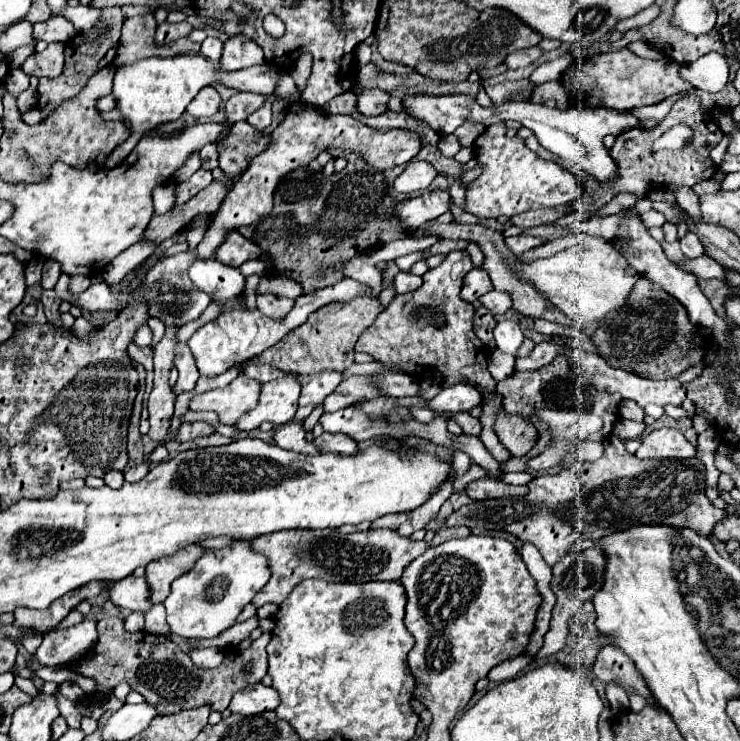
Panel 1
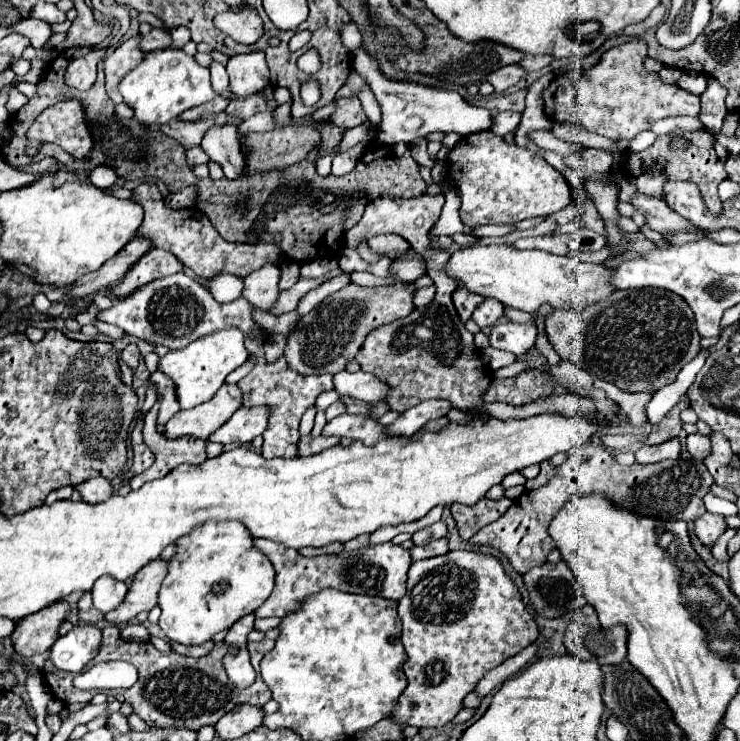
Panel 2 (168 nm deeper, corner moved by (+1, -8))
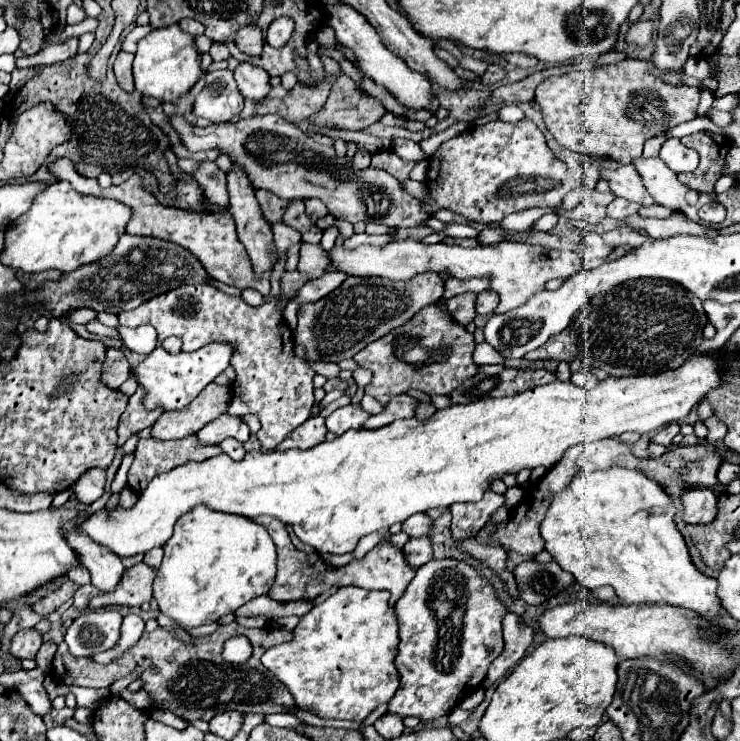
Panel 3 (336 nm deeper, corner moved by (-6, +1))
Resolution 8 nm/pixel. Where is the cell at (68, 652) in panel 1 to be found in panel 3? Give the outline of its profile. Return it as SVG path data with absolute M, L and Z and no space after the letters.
M90 610L80 614L66 632L72 656L92 656L112 650L120 640L122 616L116 610Z

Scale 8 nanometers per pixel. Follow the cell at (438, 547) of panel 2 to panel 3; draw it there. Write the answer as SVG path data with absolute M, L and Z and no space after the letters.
M424 536L422 538L412 538L404 544L402 552L404 552L404 556L406 556L406 560L412 568L420 568L422 564L426 564L432 558L432 544Z

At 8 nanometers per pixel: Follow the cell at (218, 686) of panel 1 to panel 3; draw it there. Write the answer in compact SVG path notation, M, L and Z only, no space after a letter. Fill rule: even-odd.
M236 622L218 626L218 630L210 636L196 638L192 636L192 642L182 642L172 630L168 628L156 628L154 632L144 632L140 640L130 646L122 656L112 660L108 666L98 666L90 658L76 658L68 652L68 646L62 642L58 644L56 656L52 660L54 676L70 686L88 686L88 688L106 688L114 680L130 674L134 666L142 666L144 674L140 676L144 680L142 690L146 690L162 710L170 710L176 716L180 716L186 722L192 720L210 720L218 712L224 710L236 710L236 712L254 712L254 714L274 714L274 712L296 712L296 702L292 700L292 694L288 694L288 688L276 680L260 662L260 656L282 642L292 640L292 632L280 626L266 626L266 628L244 628ZM232 636L246 636L252 644L252 656L244 664L228 664L222 658L224 642Z

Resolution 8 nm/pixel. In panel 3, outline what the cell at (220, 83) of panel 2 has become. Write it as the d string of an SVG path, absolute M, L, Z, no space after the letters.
M214 70L204 76L206 86L194 100L194 114L210 120L212 124L232 122L242 112L244 98L236 88L236 80L230 70Z

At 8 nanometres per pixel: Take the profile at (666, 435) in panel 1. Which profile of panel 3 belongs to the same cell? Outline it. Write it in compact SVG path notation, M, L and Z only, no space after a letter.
M668 424L668 426L664 426L662 430L658 430L654 436L652 436L652 442L656 442L656 444L662 444L662 446L672 446L672 438L676 436L680 432L680 424Z

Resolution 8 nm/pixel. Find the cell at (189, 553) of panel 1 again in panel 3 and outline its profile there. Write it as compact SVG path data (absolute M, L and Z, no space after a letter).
M140 562L124 572L120 584L112 592L94 596L88 602L88 608L96 610L106 606L140 606L142 602L150 602L154 578L156 578L156 570Z

